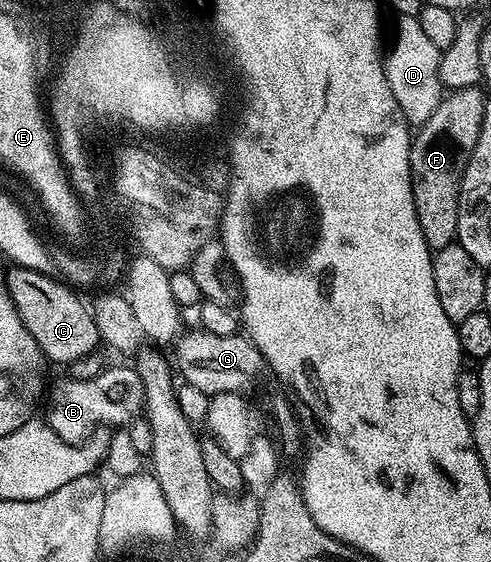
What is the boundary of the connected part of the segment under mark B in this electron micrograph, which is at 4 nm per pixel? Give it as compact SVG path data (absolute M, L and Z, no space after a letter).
M108 366L91 380L75 380L62 377L50 386L47 402L49 413L45 415L54 432L66 443L82 444L95 427L99 425L128 426L138 418L145 407L144 386L140 375L132 366Z

